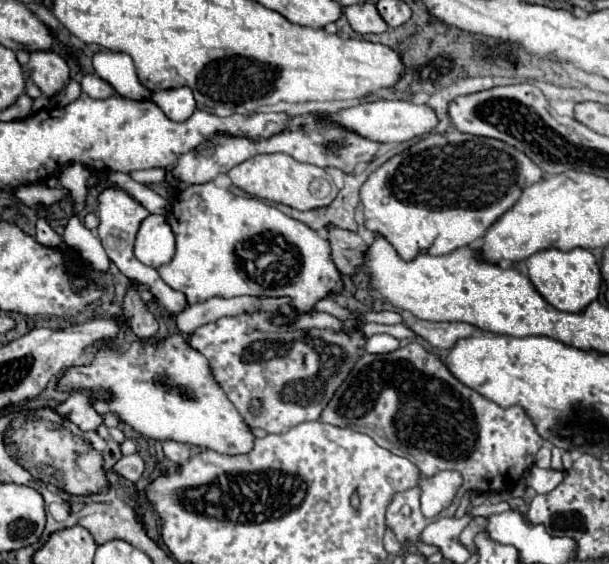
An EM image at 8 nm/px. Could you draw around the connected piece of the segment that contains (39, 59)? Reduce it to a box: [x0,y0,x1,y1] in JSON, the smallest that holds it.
[28,52,70,98]

